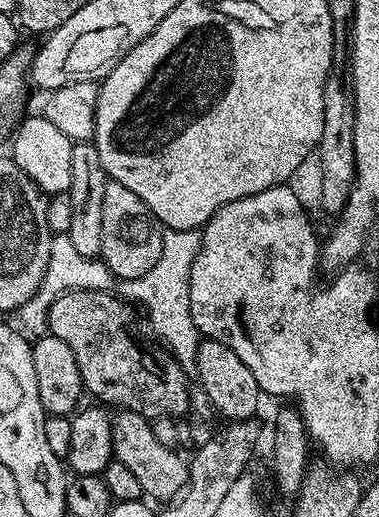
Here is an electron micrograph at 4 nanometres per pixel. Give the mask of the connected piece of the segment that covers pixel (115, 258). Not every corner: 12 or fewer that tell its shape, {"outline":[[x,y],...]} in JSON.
{"outline":[[106,181],[102,265],[116,279],[150,274],[162,235],[139,196]]}

